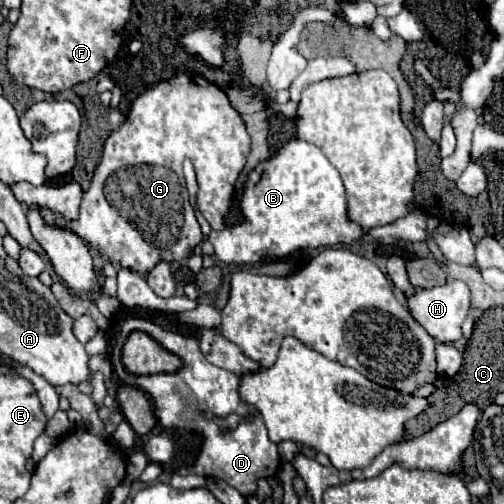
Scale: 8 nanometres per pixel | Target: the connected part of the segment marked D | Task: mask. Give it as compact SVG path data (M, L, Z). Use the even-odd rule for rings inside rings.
M128 318L122 324L122 330L116 338L116 346L112 350L112 366L120 378L120 382L128 386L136 386L142 392L146 392L154 404L154 416L158 418L158 424L162 428L182 428L182 430L192 430L202 436L202 448L198 454L196 464L192 466L194 474L200 474L204 478L218 478L226 482L228 486L236 488L242 496L254 496L256 494L256 480L260 476L274 476L278 466L280 466L280 456L276 450L276 444L270 442L268 432L260 412L254 408L254 422L250 420L252 412L248 404L244 404L238 396L238 382L240 378L224 368L212 366L204 354L198 348L198 342L194 336L180 336L162 330L158 324L142 320L142 318ZM140 330L146 332L150 338L156 342L162 340L162 346L176 354L182 360L182 366L174 374L148 374L148 376L132 376L124 370L120 362L120 350L124 340L128 338L130 332ZM198 358L198 374L194 372ZM228 414L238 414L242 422L234 430L222 432L218 426L216 418L224 418Z

